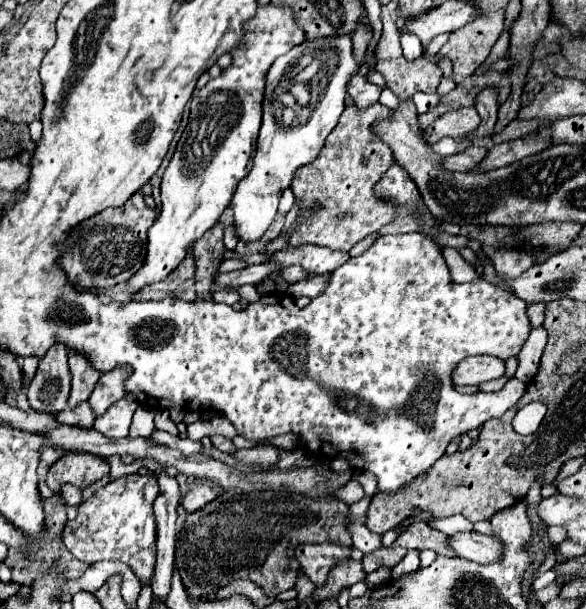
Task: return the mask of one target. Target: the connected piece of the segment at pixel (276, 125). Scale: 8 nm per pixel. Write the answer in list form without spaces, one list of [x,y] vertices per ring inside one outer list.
[[[332,36],[328,40],[314,40],[312,44],[320,46],[334,46],[338,48],[340,60],[336,72],[328,78],[328,86],[322,94],[316,94],[306,104],[300,104],[296,96],[290,92],[290,78],[288,68],[298,62],[298,58],[306,52],[306,44],[298,44],[290,52],[282,54],[270,68],[266,76],[266,90],[262,100],[262,128],[258,136],[258,146],[252,162],[252,170],[246,178],[240,180],[230,206],[234,208],[234,224],[240,240],[258,240],[270,226],[276,216],[278,200],[284,188],[290,186],[292,174],[312,162],[320,148],[324,146],[326,136],[338,124],[338,118],[344,110],[344,100],[348,96],[348,84],[358,72],[358,62],[354,56],[354,44],[350,36]]]

